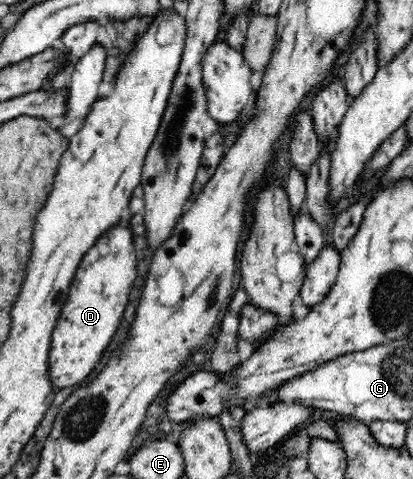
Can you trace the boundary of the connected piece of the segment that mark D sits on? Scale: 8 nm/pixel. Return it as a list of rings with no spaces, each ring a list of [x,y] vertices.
[[[124,220],[114,228],[102,233],[95,245],[83,256],[68,289],[65,305],[62,307],[59,320],[52,332],[49,353],[49,377],[54,385],[55,393],[85,381],[91,375],[91,371],[95,369],[95,365],[101,361],[103,353],[120,325],[135,275],[137,275],[137,253],[135,253],[134,237],[131,228]]]

